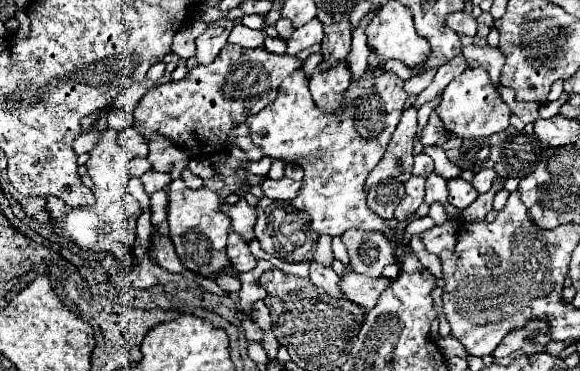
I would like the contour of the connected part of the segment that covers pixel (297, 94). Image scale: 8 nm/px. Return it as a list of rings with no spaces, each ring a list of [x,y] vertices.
[[[369,67],[361,81],[351,81],[343,97],[343,109],[339,113],[323,113],[311,99],[303,69],[297,69],[283,81],[275,103],[249,117],[247,127],[253,143],[259,145],[271,159],[285,159],[303,167],[303,189],[291,203],[299,211],[311,215],[311,229],[315,233],[341,237],[353,227],[379,231],[389,241],[395,241],[397,229],[379,215],[371,213],[363,187],[367,175],[381,161],[387,143],[391,141],[405,101],[407,93],[397,75],[389,71],[375,73],[375,69]]]

